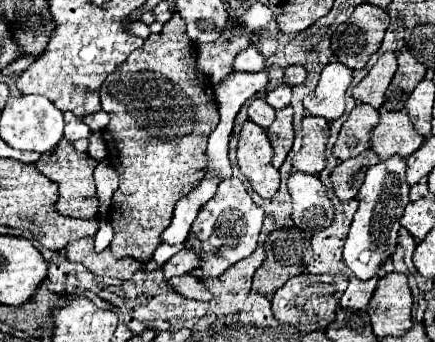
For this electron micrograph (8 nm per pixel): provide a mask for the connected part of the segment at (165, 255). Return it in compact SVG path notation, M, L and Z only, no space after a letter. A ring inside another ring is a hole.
M185 242L185 244L174 246L162 243L155 251L153 255L153 261L155 261L155 263L159 266L162 266L167 260L169 260L169 258L171 258L174 254L176 254L183 248L191 248L191 246L189 246L187 242Z

